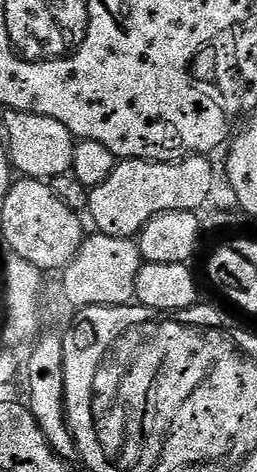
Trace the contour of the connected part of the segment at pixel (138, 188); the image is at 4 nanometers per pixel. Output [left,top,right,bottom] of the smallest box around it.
[88,154,214,240]

